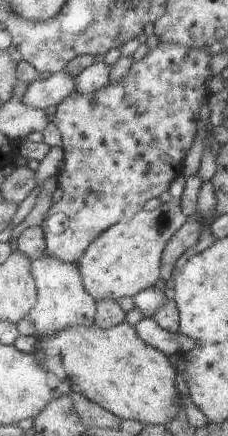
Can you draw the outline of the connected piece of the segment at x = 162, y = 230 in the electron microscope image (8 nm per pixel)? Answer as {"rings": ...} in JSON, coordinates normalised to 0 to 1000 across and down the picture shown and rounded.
{"rings":[[[759,459],[719,466],[675,484],[614,484],[570,509],[526,511],[469,528],[360,589],[342,603],[360,619],[364,644],[386,670],[425,688],[469,690],[474,686],[535,688],[535,683],[583,683],[627,665],[680,658],[702,638],[715,638],[719,585],[746,553],[772,541],[785,528],[807,523],[825,509],[798,472]]]}

